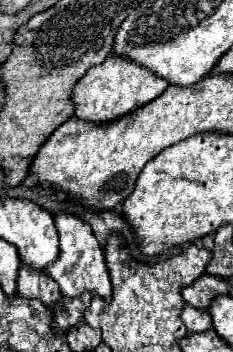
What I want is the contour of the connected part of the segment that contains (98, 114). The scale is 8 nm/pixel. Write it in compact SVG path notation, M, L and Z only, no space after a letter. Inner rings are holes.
M108 56L102 64L90 68L84 74L84 78L78 80L78 84L74 86L74 92L72 92L72 102L76 106L74 116L82 120L92 120L92 122L110 122L158 98L158 94L164 92L168 86L170 84L166 82L166 78L160 78L152 70L138 66L128 56L124 58Z

